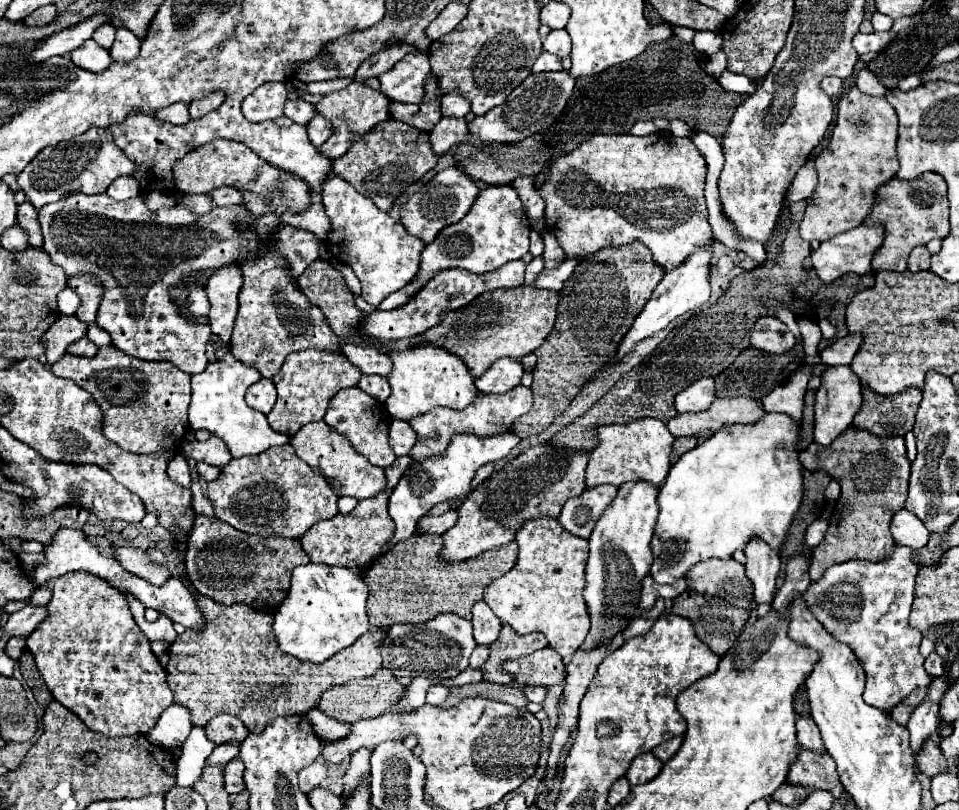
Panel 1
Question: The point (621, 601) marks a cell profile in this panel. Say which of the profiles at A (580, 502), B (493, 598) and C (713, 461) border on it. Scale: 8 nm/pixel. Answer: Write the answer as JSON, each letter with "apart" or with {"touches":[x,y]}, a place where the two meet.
{"A":{"touches":[602,513]},"B":{"touches":[583,596]},"C":{"touches":[653,531]}}

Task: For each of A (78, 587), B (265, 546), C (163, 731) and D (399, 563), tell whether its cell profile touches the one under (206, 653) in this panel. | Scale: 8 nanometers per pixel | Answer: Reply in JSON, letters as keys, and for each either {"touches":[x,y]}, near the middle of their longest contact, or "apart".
{"A":{"touches":[168,685]},"B":{"touches":[236,602]},"C":{"touches":[188,710]},"D":{"touches":[379,628]}}

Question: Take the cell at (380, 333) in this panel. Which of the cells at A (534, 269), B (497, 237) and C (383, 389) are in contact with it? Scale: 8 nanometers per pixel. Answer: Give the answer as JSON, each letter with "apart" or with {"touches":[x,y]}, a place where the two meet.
{"A":{"touches":[524,275]},"B":{"touches":[446,270]},"C":"apart"}

